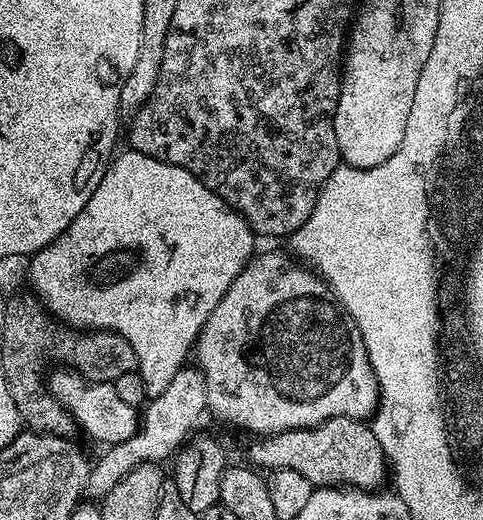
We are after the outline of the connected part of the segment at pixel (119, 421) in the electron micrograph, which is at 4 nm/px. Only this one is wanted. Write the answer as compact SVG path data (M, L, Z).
M55 368L51 375L46 375L47 393L71 413L74 425L79 426L95 442L103 442L107 446L115 446L118 442L129 440L141 425L141 414L136 407L125 404L121 396L117 396L114 385L109 382L89 382L82 374L70 368Z

